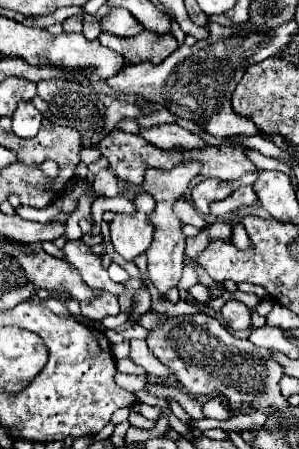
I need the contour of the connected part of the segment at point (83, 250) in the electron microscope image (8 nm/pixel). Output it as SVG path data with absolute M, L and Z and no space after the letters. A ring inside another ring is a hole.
M67 241L63 247L63 253L67 255L67 261L79 269L83 281L93 289L103 289L113 295L121 295L125 287L121 283L113 283L109 279L107 269L101 263L101 257L91 253L91 249L83 241Z

